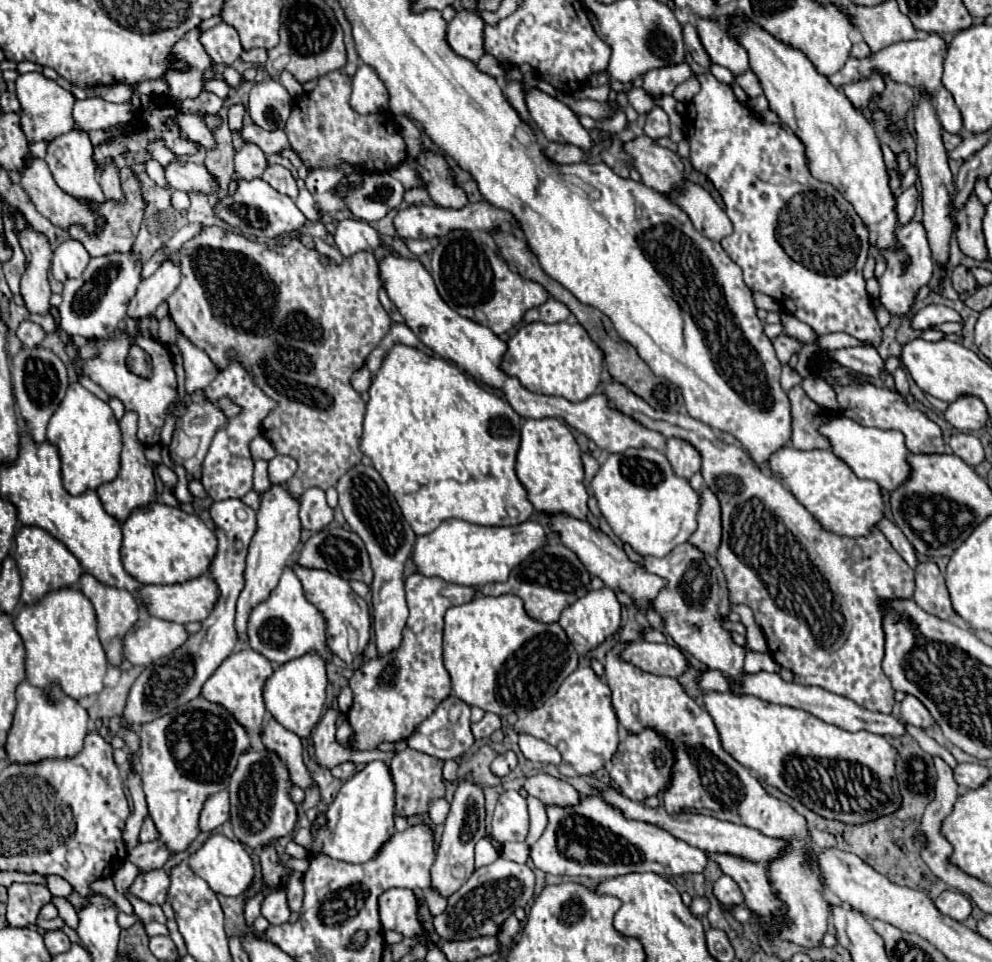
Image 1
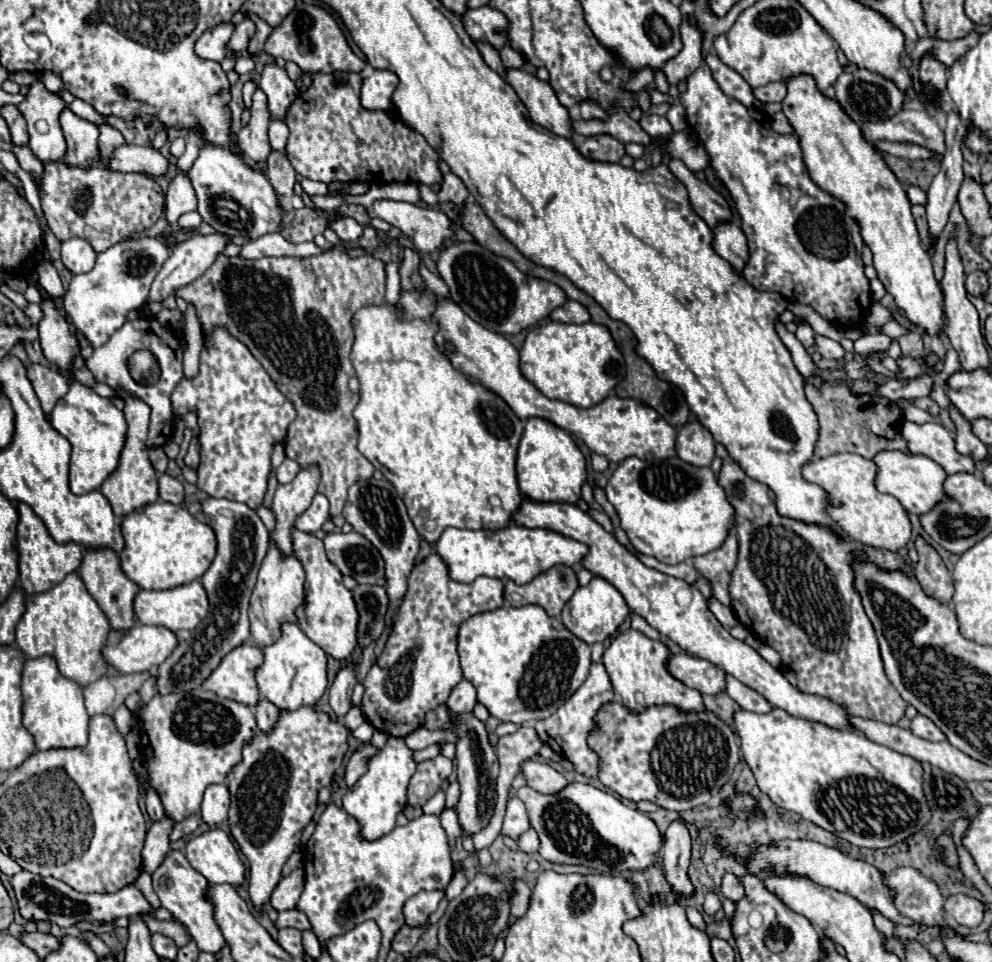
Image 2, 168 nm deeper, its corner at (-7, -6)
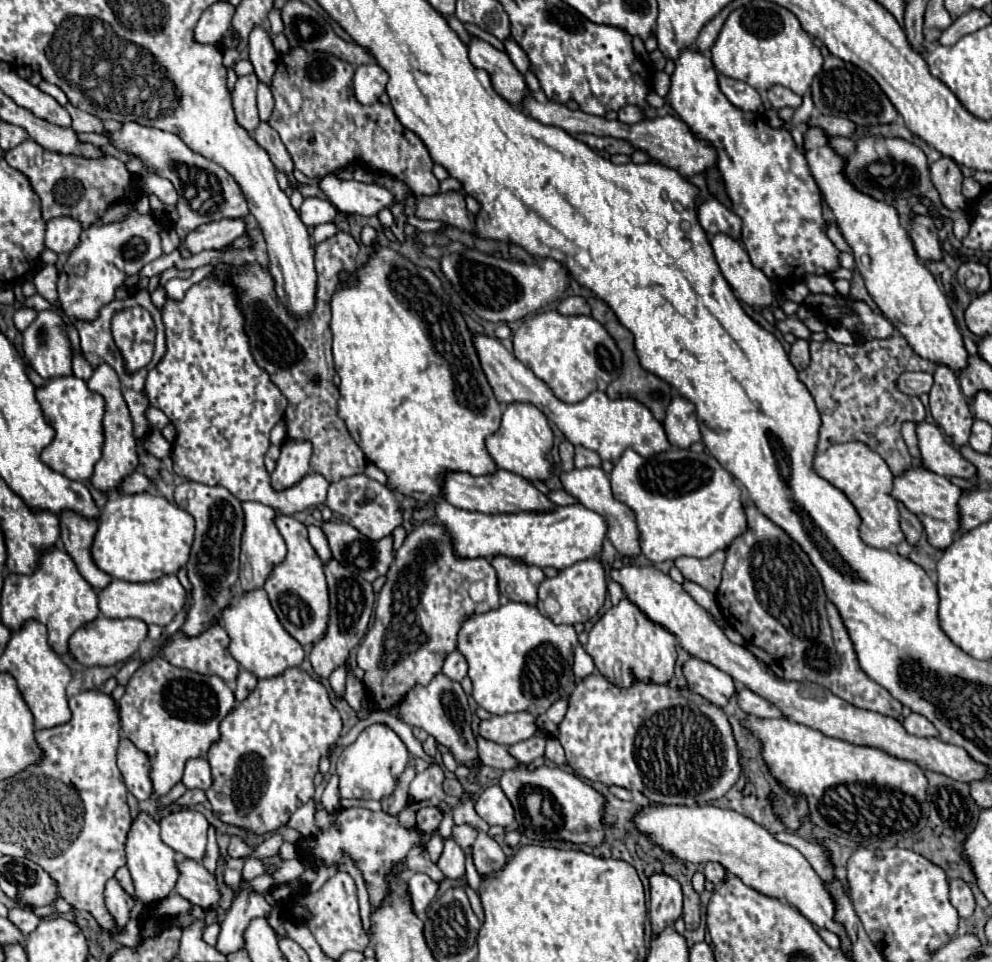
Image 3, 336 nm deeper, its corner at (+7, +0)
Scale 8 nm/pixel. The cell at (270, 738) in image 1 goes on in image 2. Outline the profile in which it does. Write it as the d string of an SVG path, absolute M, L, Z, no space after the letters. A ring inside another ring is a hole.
M262 699L258 705L256 705L256 723L258 723L258 729L268 733L272 731L272 727L276 725L276 719L280 717L278 715L280 711L266 699Z

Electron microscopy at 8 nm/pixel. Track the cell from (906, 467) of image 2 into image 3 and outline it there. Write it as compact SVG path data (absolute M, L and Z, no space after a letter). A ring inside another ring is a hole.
M912 467L908 471L904 471L900 477L894 477L894 489L892 495L902 501L914 515L918 515L918 519L924 525L924 531L928 535L928 543L936 549L946 549L958 529L960 529L960 517L958 517L958 501L964 495L964 491L960 487L956 487L954 483L950 483L946 477L940 477L928 469L918 469Z

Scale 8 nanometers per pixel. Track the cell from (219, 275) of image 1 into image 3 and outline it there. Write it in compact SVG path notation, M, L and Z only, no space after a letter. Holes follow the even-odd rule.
M340 231L332 239L316 245L316 273L318 273L318 295L316 309L310 317L298 319L288 313L274 293L274 279L268 269L260 265L230 267L234 285L238 287L238 301L246 317L246 333L250 337L250 349L256 363L270 373L270 379L278 385L282 395L288 399L286 423L288 437L310 439L314 445L310 469L324 475L330 483L344 477L364 473L366 455L350 437L344 421L338 417L338 389L332 383L332 333L330 333L330 297L342 287L338 279L340 271L354 271L358 267L358 243L350 233Z

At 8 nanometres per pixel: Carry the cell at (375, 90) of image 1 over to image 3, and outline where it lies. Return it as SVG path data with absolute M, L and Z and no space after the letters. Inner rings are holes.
M366 63L356 67L354 95L360 103L370 105L380 99L388 83L388 73L378 63Z

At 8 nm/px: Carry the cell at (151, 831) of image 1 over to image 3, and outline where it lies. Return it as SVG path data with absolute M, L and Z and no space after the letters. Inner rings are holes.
M122 737L118 747L118 769L124 777L128 791L138 799L144 801L152 795L152 781L150 781L150 759L142 753L130 739Z

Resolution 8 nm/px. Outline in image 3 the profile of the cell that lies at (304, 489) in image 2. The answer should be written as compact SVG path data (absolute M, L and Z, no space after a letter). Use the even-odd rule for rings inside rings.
M286 437L280 451L280 459L272 471L272 487L276 489L292 487L310 471L308 461L312 455L312 445L310 441L294 441Z

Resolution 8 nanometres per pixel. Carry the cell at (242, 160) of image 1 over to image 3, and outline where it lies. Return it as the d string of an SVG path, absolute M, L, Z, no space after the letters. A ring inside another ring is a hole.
M254 73L238 77L234 91L232 91L232 103L234 103L234 111L236 111L236 119L238 123L252 131L258 127L260 119L258 119L258 107L256 107L256 87L258 87L258 77Z

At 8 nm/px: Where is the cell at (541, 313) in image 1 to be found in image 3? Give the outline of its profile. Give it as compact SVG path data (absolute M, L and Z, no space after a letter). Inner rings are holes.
M564 297L558 305L562 315L590 315L590 305L584 297Z

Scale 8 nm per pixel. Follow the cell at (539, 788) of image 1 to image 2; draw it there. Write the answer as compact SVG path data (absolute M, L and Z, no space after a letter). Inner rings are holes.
M526 761L522 765L522 773L528 781L528 785L534 789L534 791L540 791L544 795L554 795L556 791L562 791L568 781L562 773L558 773L556 769L552 769L548 763L544 761Z

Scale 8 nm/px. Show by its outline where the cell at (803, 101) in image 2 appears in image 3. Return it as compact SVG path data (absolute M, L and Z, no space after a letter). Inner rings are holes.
M806 129L804 139L810 173L826 197L838 229L842 231L846 243L852 247L856 269L864 277L866 289L872 295L874 303L880 307L882 315L890 319L890 323L904 335L908 345L920 357L934 361L936 365L946 365L954 373L966 369L968 351L964 347L964 337L956 325L956 319L950 311L948 299L944 291L940 291L940 285L936 283L932 273L914 253L908 231L902 227L896 209L888 203L862 195L846 181L842 173L844 159L828 147L828 137L822 129Z

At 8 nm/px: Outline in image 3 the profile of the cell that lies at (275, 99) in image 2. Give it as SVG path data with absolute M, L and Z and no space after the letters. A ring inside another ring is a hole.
M256 25L250 33L250 61L254 65L254 73L258 75L258 79L270 85L272 75L276 71L278 53L272 45L270 33L260 25Z

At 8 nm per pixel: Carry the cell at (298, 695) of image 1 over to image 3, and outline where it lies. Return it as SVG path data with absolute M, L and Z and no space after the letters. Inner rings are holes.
M254 589L248 593L244 593L244 591L234 593L232 605L228 605L220 617L222 617L224 629L230 637L228 649L230 649L232 657L240 663L242 669L254 673L256 677L276 677L284 669L302 663L302 659L304 659L302 645L284 631L274 609L270 607L270 601L268 601L264 589Z

